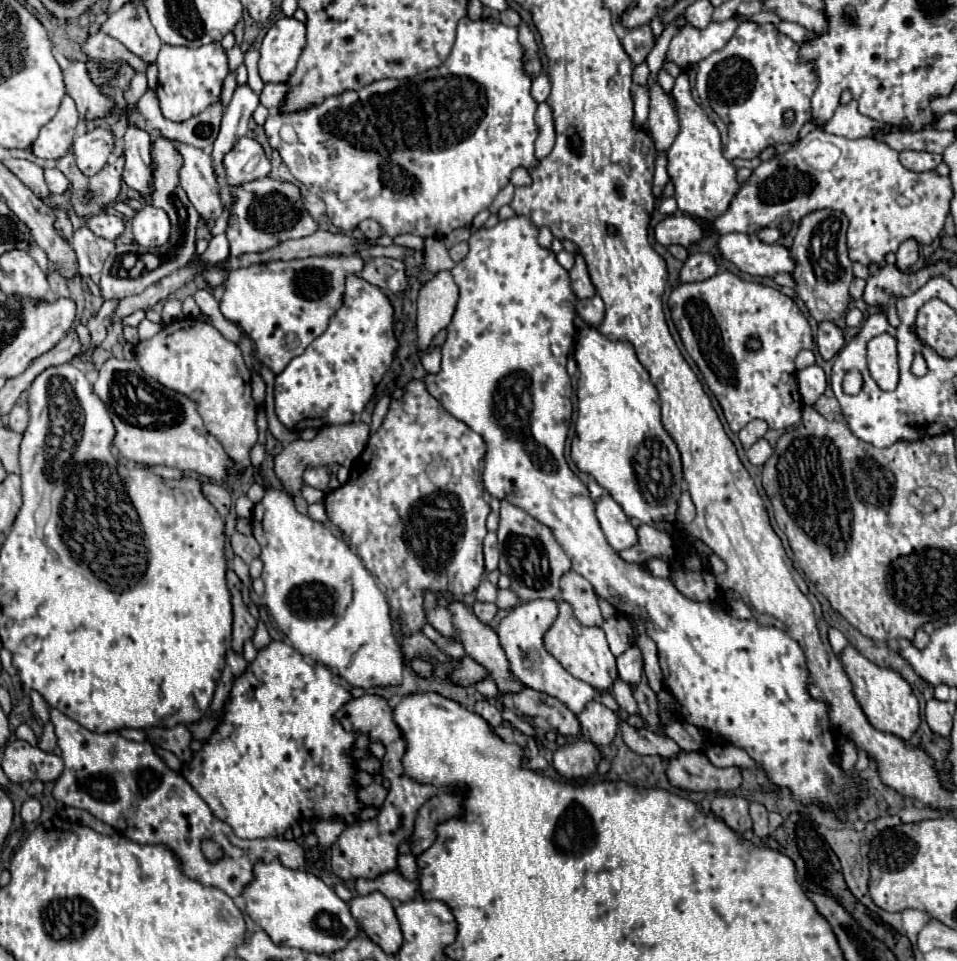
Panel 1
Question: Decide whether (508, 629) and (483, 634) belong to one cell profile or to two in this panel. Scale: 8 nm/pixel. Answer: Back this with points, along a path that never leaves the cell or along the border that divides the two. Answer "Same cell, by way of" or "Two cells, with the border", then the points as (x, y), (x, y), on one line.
Two cells, with the border (496, 630), (501, 647), (507, 656), (511, 673), (516, 680), (519, 680), (524, 685)

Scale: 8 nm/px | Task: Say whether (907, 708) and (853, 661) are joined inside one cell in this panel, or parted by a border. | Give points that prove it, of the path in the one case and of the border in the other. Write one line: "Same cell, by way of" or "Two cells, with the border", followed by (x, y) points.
Same cell, by way of (900, 709), (891, 682)

